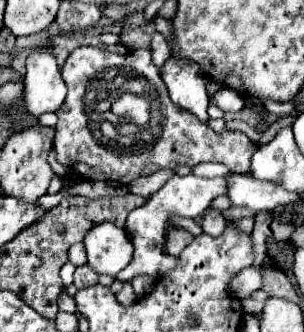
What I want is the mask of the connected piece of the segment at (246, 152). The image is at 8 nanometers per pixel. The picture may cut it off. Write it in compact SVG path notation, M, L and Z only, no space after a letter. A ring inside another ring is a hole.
M78 47L68 55L62 67L62 79L68 87L68 95L64 99L64 105L56 111L58 115L56 139L54 139L56 161L68 167L70 171L80 173L88 181L116 181L120 185L128 185L132 179L140 175L150 175L160 169L172 169L176 165L194 167L204 161L224 163L236 173L250 171L250 159L258 147L242 131L216 133L196 115L182 109L180 105L174 105L160 79L158 67L152 63L150 49L136 49L132 53L118 55L100 47ZM122 67L128 67L138 75L146 77L148 83L156 87L156 99L148 125L138 127L136 135L110 137L102 133L102 123L104 121L110 121L112 125L118 123L110 119L112 117L110 113L96 111L98 105L96 95L100 89L102 75L106 71Z

